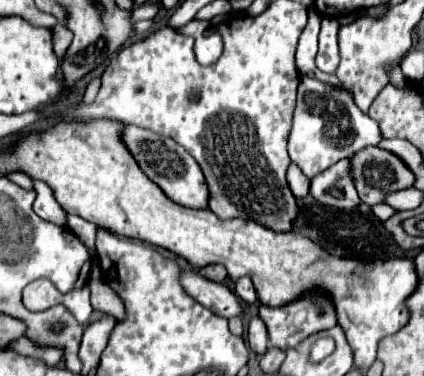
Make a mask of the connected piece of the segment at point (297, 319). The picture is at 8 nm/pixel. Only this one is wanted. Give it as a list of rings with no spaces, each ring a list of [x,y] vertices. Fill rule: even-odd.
[[[321,288],[307,290],[307,292],[301,294],[297,300],[287,302],[285,306],[271,308],[271,306],[261,304],[261,306],[259,306],[259,316],[261,316],[261,320],[263,320],[265,326],[267,326],[271,346],[277,346],[277,348],[281,348],[281,350],[287,350],[287,348],[297,346],[297,344],[299,344],[303,338],[307,338],[309,334],[315,334],[315,332],[321,332],[321,330],[327,330],[327,328],[337,326],[337,314],[335,314],[333,298],[331,298],[325,290],[321,290]]]

